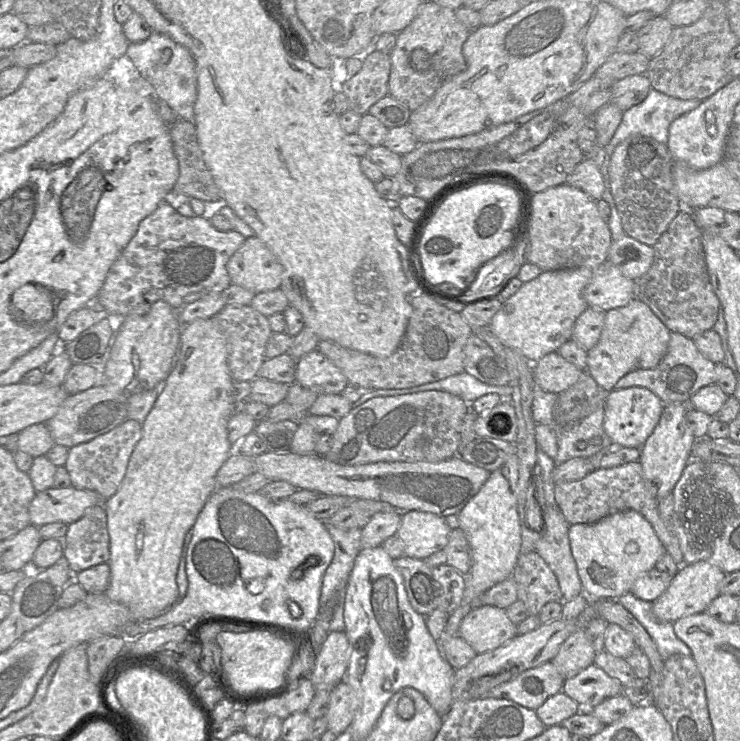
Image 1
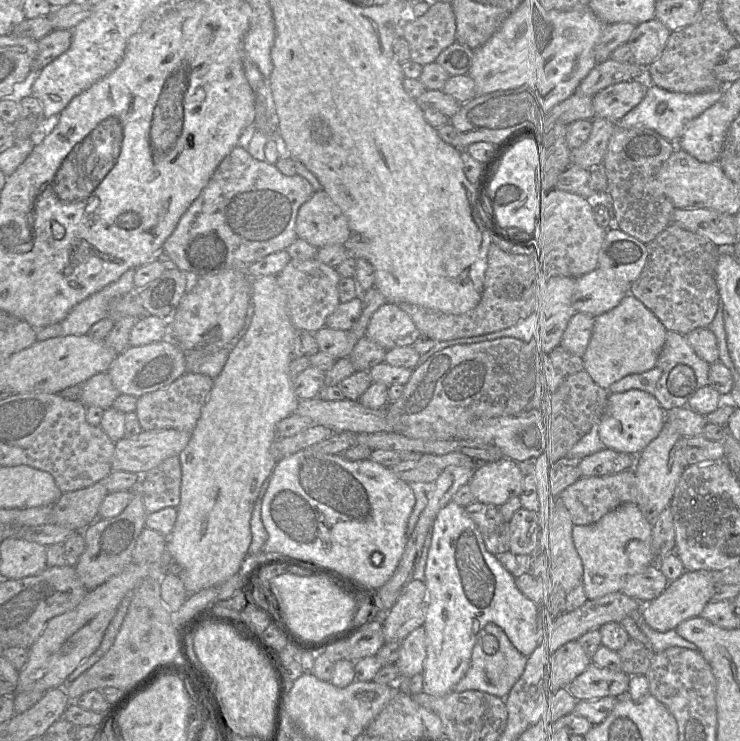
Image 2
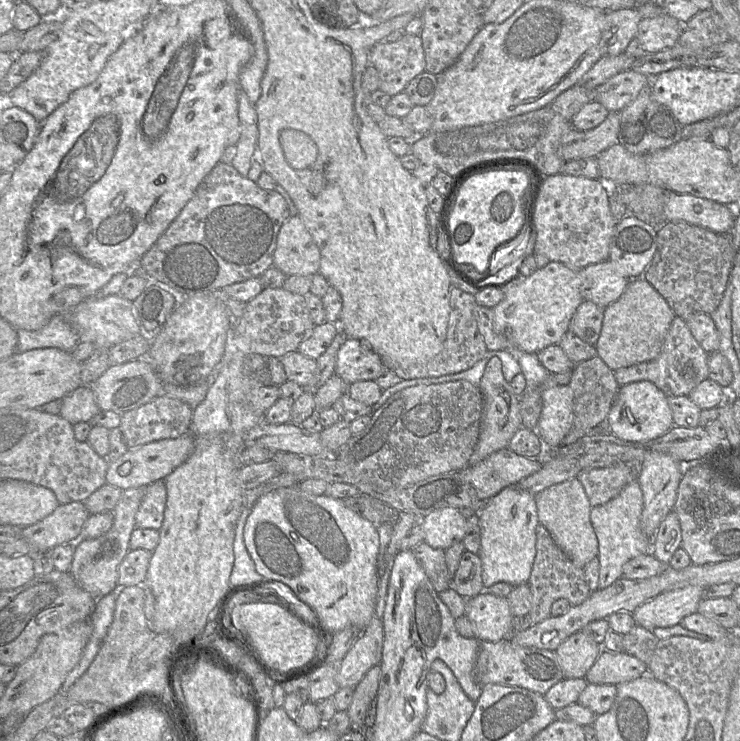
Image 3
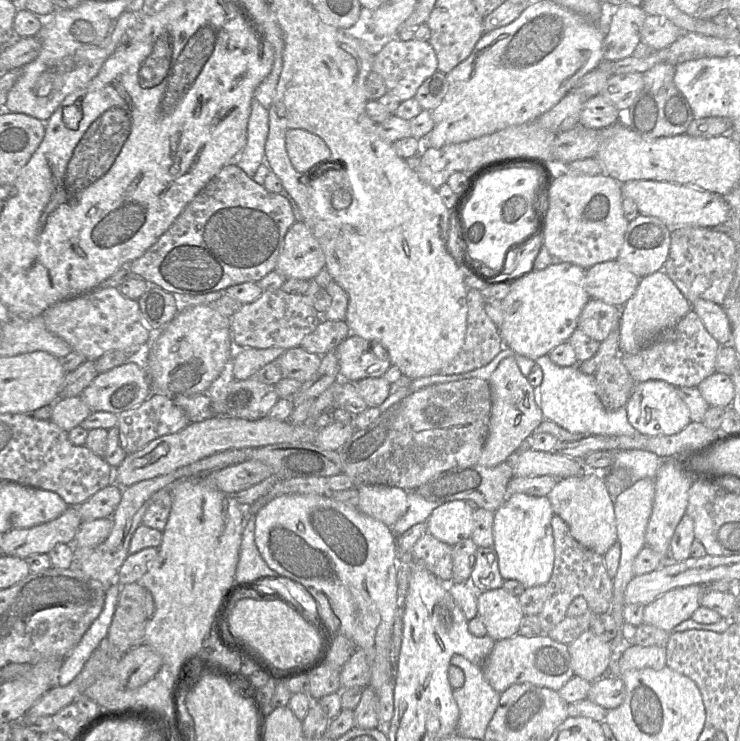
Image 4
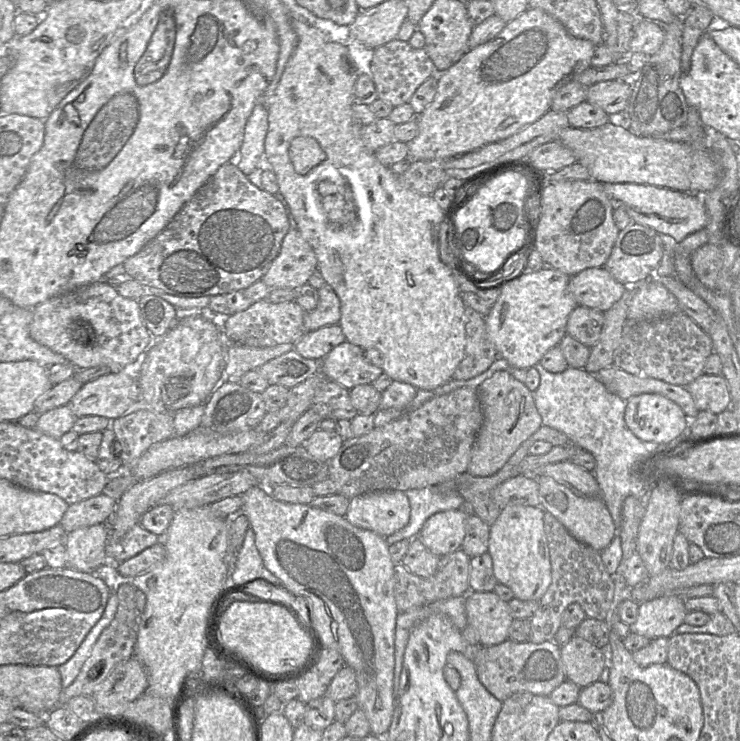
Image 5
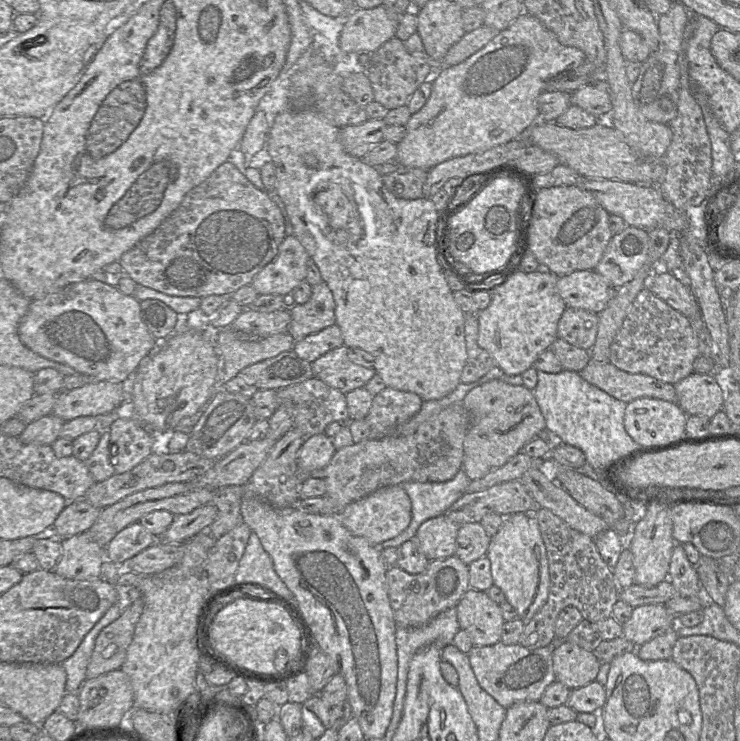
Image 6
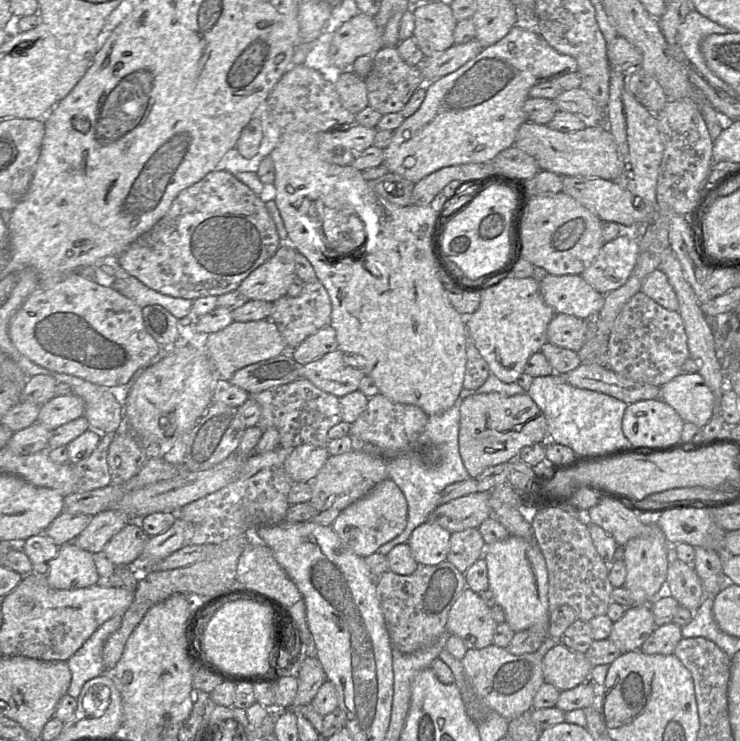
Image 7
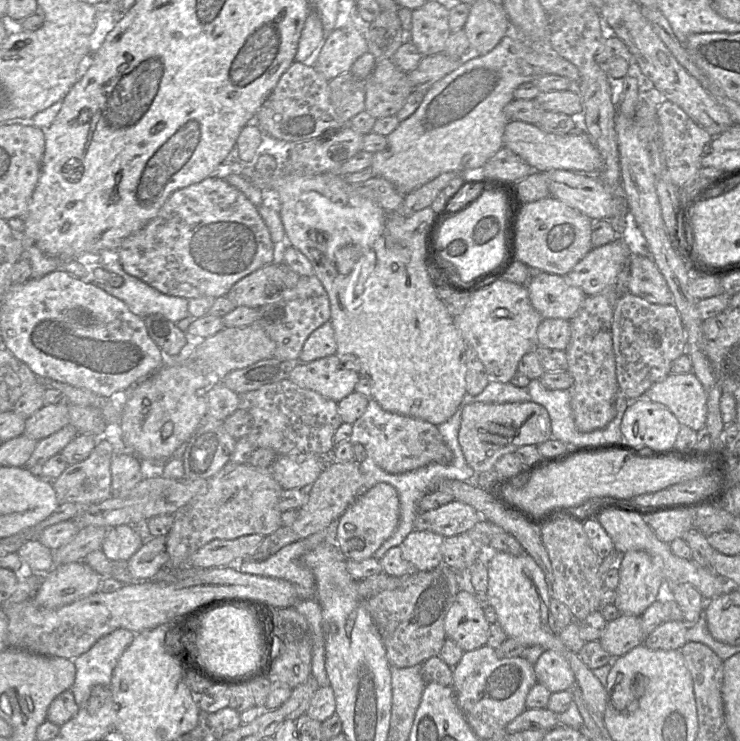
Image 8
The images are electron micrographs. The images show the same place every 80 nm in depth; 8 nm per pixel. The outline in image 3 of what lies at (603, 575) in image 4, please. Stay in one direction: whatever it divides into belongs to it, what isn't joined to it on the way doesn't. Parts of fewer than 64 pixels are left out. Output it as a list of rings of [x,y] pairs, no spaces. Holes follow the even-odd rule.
[[[543,525],[537,528],[536,534],[536,556],[527,584],[531,587],[533,595],[533,607],[529,614],[533,623],[540,623],[551,617],[551,607],[555,601],[566,599],[575,605],[580,597],[588,598],[592,592],[585,580],[584,570],[573,564]]]

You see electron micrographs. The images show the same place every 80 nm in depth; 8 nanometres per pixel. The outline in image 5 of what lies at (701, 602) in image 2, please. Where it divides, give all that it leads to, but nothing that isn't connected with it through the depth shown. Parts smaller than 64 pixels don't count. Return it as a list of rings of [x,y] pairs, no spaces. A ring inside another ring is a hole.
[[[662,596],[638,605],[638,616],[630,626],[631,632],[650,640],[669,638],[684,622],[687,614],[684,599],[678,596]]]

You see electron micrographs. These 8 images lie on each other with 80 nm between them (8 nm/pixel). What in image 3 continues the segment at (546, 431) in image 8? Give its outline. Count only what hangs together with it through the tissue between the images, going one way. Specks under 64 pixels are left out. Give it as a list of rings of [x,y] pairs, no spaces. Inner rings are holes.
[[[497,350],[495,356],[489,360],[479,383],[485,407],[480,435],[471,457],[471,463],[483,460],[494,452],[508,448],[515,433],[524,427],[520,414],[519,395],[516,395],[510,386],[513,377],[519,373],[521,373],[521,367],[510,352]]]

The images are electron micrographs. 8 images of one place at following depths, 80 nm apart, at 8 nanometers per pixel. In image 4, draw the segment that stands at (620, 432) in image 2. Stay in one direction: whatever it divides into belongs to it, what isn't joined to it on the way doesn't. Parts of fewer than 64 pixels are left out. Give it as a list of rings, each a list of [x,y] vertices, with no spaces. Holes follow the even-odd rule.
[[[663,380],[636,383],[625,406],[628,422],[645,436],[668,436],[683,430],[690,423],[690,415],[677,389]]]

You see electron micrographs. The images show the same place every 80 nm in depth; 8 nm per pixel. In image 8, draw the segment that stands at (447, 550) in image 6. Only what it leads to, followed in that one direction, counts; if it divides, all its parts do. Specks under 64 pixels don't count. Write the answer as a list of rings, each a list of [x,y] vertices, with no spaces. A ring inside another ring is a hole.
[[[412,530],[400,544],[401,554],[415,571],[431,571],[443,564],[441,546],[444,537],[429,531]]]

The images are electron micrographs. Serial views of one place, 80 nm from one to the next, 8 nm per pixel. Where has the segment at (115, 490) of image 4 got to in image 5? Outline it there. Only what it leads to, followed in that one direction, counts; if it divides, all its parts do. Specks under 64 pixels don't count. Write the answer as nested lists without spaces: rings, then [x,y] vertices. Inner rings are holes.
[[[100,493],[71,504],[59,524],[69,533],[81,527],[107,523],[115,510],[116,502],[110,496]]]

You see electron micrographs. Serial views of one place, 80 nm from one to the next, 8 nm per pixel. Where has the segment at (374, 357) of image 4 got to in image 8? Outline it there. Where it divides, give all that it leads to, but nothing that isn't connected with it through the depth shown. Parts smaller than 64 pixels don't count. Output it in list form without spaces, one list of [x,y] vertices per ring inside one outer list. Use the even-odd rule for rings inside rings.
[[[333,354],[308,363],[295,363],[287,379],[337,403],[355,391],[360,374],[343,368],[338,355]]]

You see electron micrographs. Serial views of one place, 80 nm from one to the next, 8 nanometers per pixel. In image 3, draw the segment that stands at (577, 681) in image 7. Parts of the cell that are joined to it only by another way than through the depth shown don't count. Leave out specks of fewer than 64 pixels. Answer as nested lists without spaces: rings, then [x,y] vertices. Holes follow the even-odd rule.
[[[582,631],[570,636],[556,650],[565,679],[585,678],[602,651],[602,645]]]

